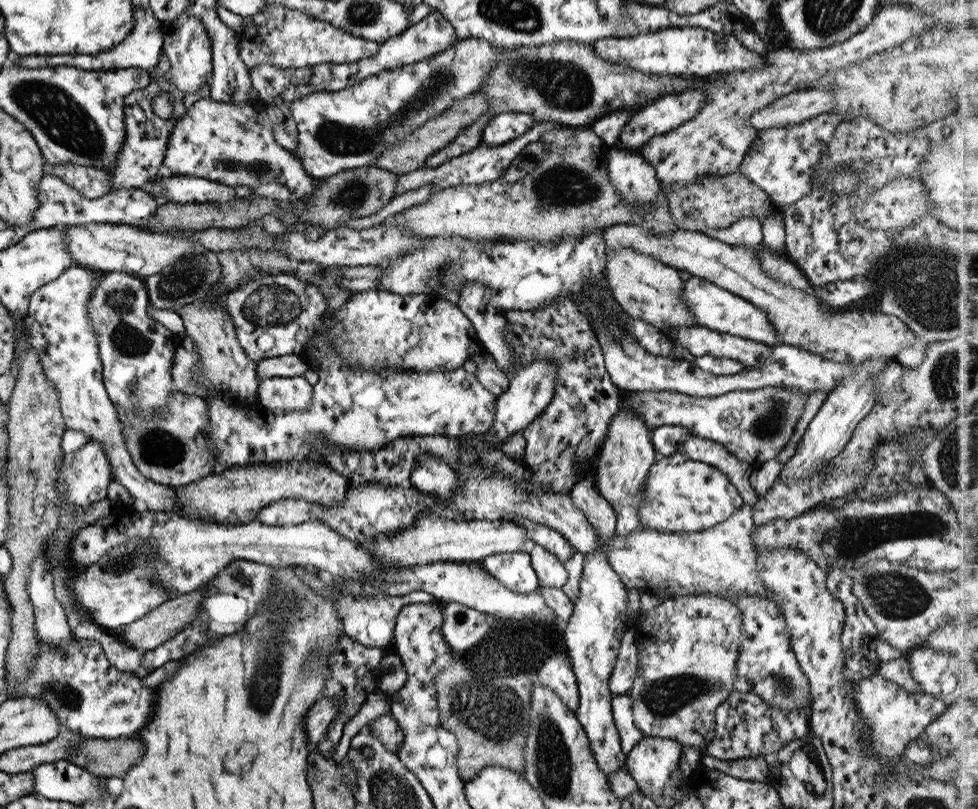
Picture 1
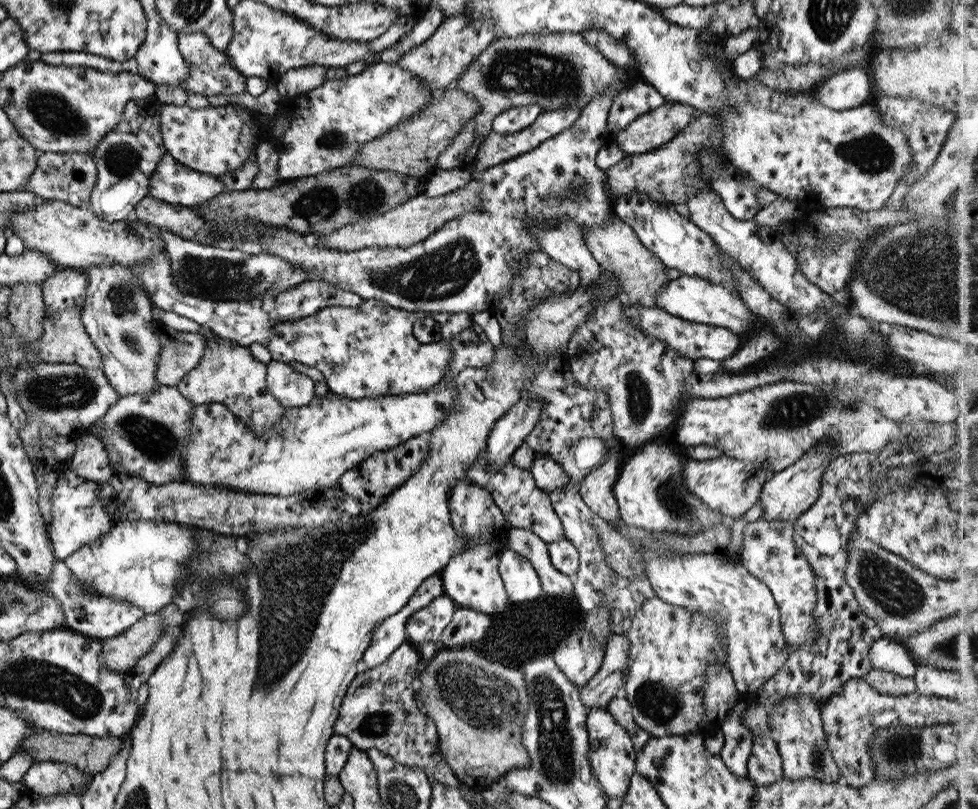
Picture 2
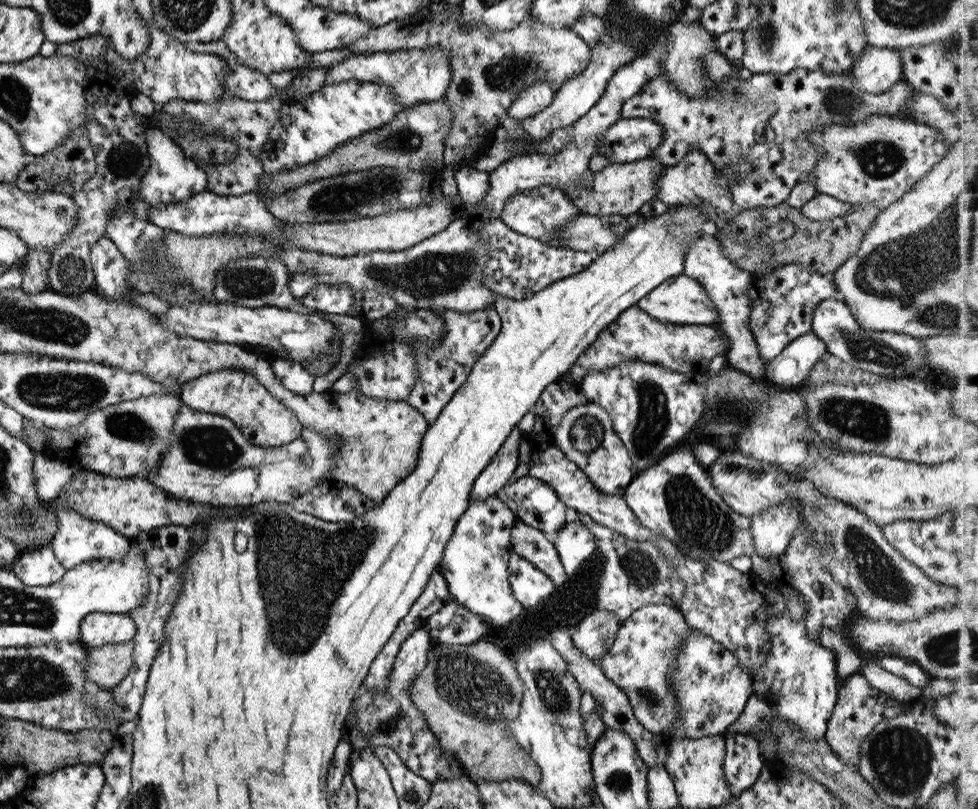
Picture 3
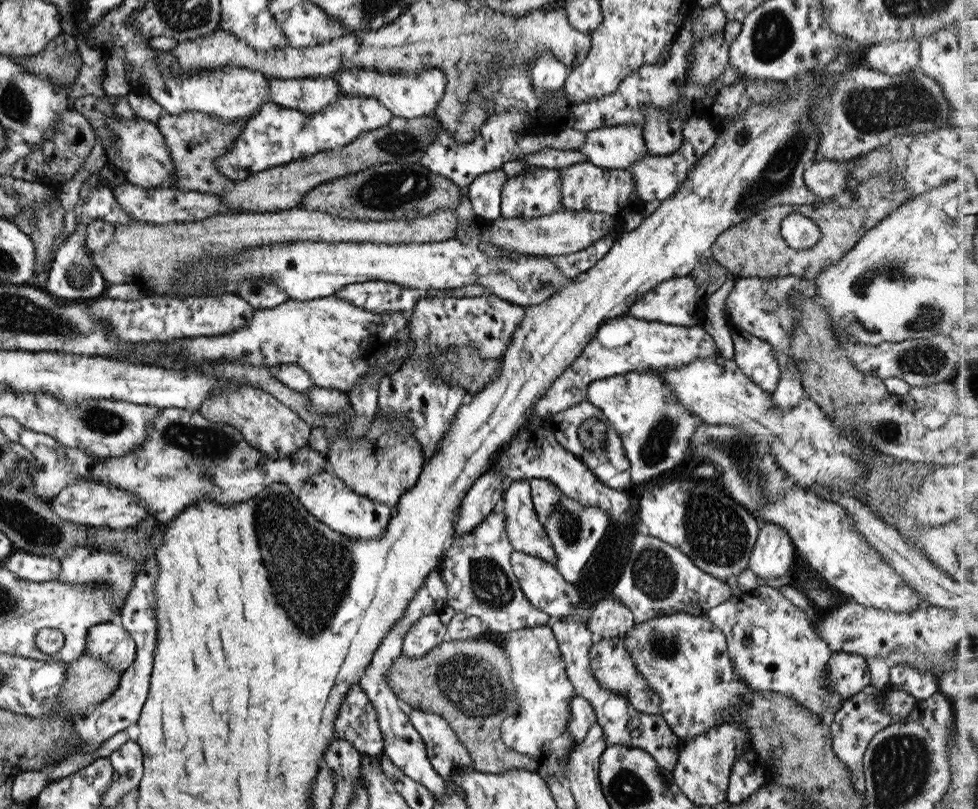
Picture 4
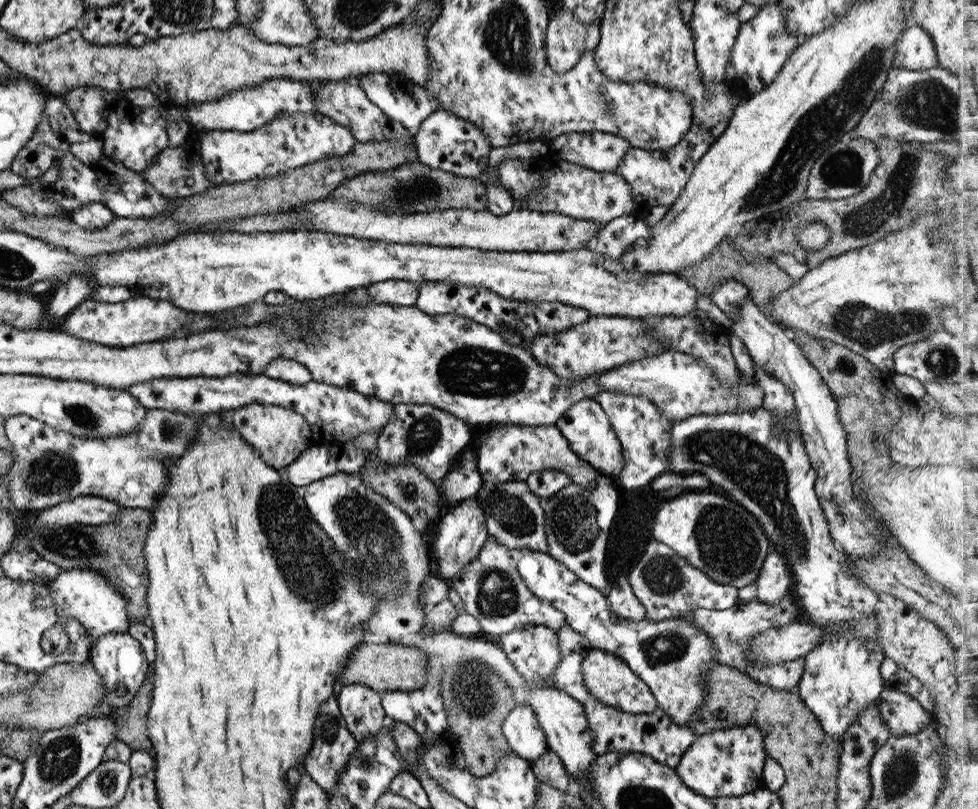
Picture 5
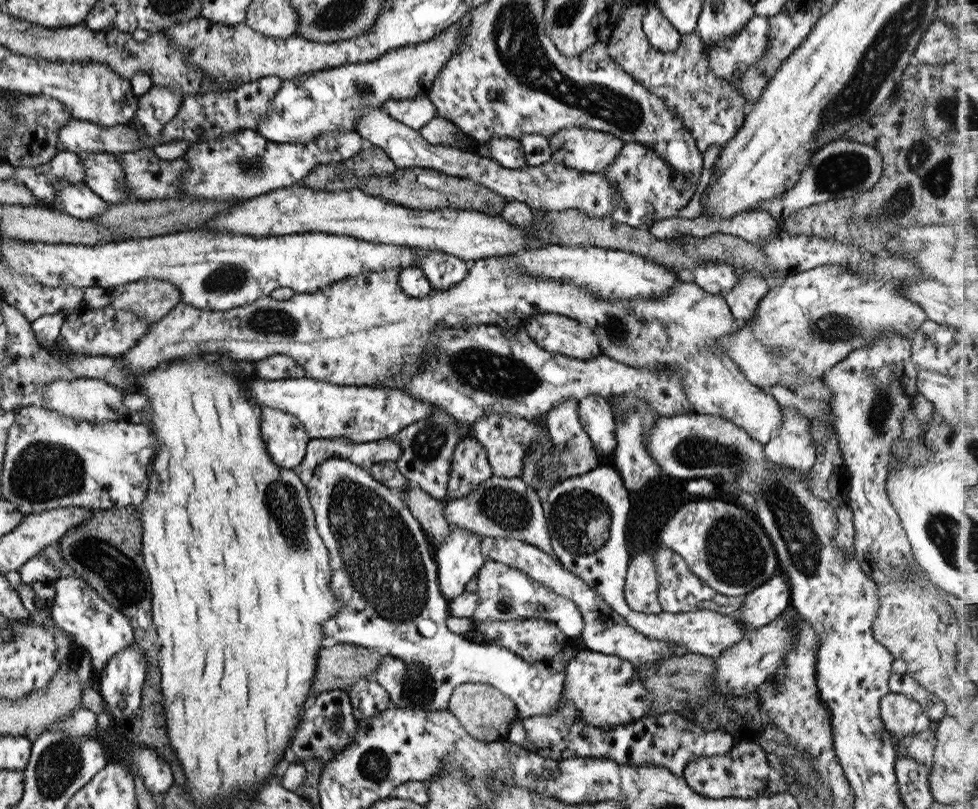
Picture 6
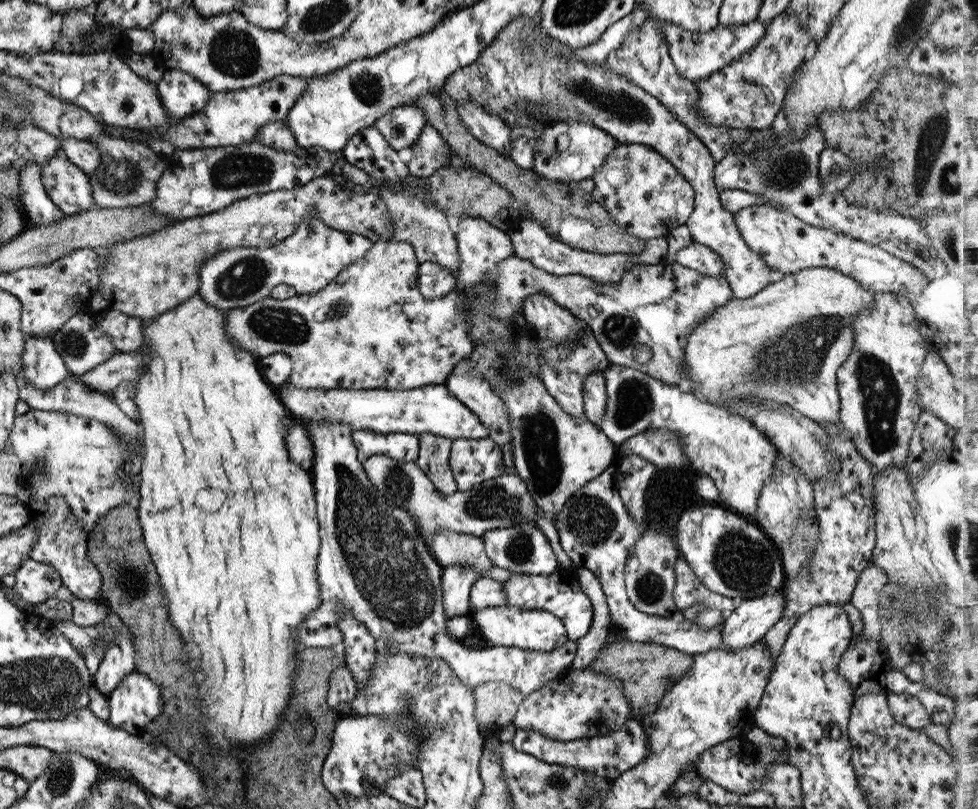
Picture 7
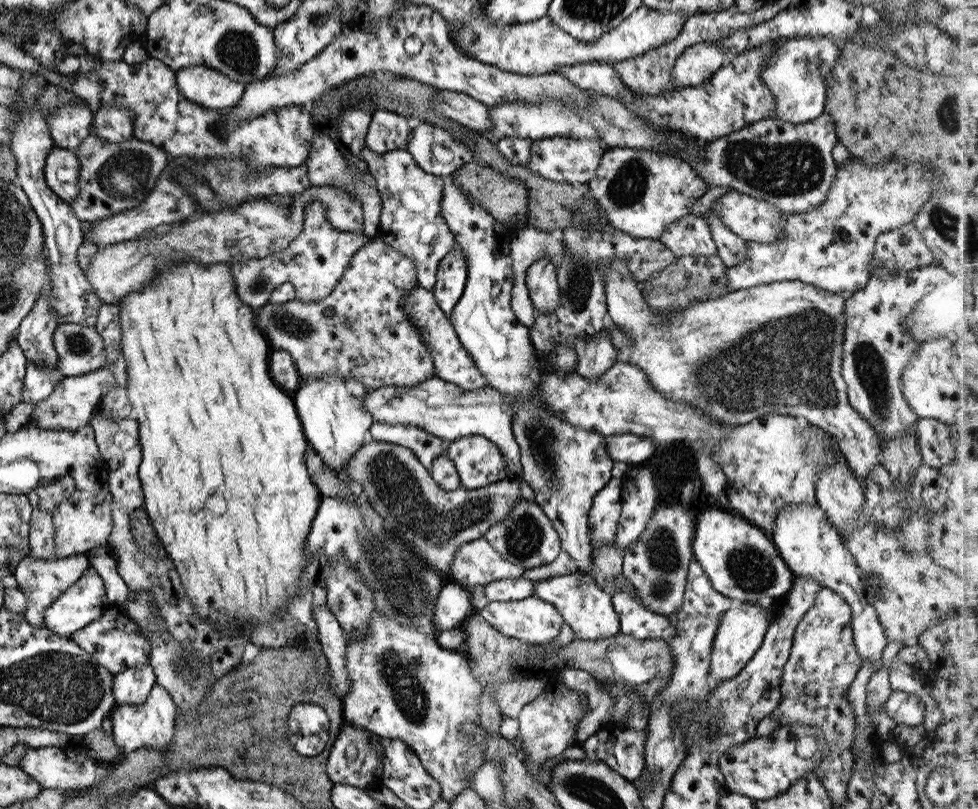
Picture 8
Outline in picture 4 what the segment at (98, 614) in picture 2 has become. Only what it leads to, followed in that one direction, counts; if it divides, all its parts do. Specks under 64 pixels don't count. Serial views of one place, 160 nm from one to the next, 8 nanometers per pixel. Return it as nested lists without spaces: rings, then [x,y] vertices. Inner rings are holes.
[[[14,550],[5,557],[2,568],[28,582],[58,581],[60,560],[57,557]],[[97,623],[86,631],[83,641],[86,654],[106,662],[110,669],[122,673],[131,663],[135,644],[121,624]]]

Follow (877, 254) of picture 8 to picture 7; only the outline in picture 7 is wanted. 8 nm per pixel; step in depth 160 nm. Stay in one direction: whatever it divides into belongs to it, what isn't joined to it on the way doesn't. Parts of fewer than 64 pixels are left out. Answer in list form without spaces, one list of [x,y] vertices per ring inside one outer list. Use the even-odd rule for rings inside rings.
[[[811,126],[803,137],[795,137],[795,133],[787,127],[782,132],[776,133],[772,128],[765,130],[751,129],[747,135],[747,141],[734,144],[723,159],[714,165],[713,182],[715,188],[725,190],[744,190],[751,194],[766,198],[771,206],[777,206],[786,213],[798,218],[801,222],[809,224],[814,228],[831,229],[833,232],[843,234],[851,239],[859,240],[865,244],[875,245],[895,256],[912,264],[925,274],[926,278],[932,278],[935,274],[947,275],[948,265],[937,256],[933,248],[928,247],[926,236],[919,229],[917,221],[910,216],[892,214],[884,212],[875,212],[866,207],[849,205],[844,201],[841,191],[825,194],[820,190],[820,180],[817,178],[817,160],[819,154],[826,146],[823,134],[819,126]]]

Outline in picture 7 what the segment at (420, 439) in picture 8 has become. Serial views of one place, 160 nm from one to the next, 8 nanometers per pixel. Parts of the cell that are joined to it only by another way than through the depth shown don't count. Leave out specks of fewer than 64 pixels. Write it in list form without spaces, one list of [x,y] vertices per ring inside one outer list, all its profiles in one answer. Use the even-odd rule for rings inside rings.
[[[357,430],[353,431],[350,437],[353,446],[356,446],[357,458],[361,464],[363,464],[364,459],[369,458],[372,454],[384,454],[393,460],[407,461],[414,461],[418,455],[418,440],[415,434],[375,434],[370,430]]]

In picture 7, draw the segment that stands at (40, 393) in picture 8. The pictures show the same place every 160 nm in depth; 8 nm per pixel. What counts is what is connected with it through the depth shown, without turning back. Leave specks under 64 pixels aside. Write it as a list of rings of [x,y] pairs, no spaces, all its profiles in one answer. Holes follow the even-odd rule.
[[[51,334],[27,337],[21,360],[23,378],[34,387],[48,389],[69,376],[63,359],[55,350]]]

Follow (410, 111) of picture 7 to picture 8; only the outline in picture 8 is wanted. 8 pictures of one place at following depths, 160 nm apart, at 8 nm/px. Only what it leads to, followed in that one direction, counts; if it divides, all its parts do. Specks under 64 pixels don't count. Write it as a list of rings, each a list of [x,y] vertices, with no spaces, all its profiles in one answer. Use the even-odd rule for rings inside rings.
[[[379,108],[371,116],[364,148],[375,154],[405,149],[413,125],[412,119]]]

